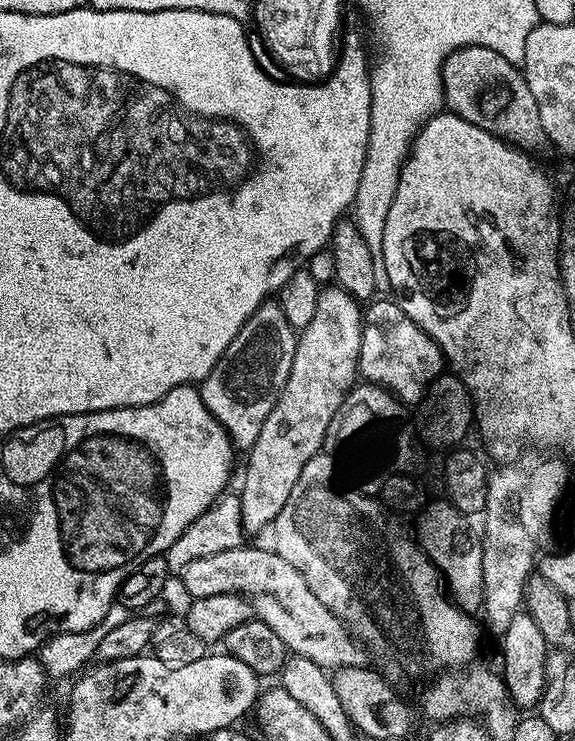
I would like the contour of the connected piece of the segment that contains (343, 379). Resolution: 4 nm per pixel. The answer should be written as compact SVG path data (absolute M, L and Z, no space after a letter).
M339 286L321 287L314 318L310 318L308 325L299 329L295 337L290 374L286 374L282 390L276 395L274 408L266 414L266 422L262 422L258 430L258 438L246 452L248 461L244 464L244 481L238 489L245 533L263 533L268 524L278 518L282 506L286 506L286 498L290 498L290 490L294 490L294 482L298 482L302 466L306 466L310 458L321 455L330 418L334 418L338 406L342 406L344 396L353 387L358 374L356 358L360 353L361 327L362 308L358 301Z

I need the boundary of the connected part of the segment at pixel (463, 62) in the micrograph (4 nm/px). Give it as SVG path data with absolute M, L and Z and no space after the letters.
M481 44L466 46L451 52L442 66L442 86L447 111L474 122L493 136L507 140L529 154L540 154L548 144L548 136L542 130L542 118L538 114L538 102L530 94L523 71L510 63L498 50L490 50Z

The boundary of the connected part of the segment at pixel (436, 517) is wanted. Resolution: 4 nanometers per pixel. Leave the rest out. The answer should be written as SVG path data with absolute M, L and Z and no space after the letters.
M440 498L437 504L431 504L419 513L415 539L427 553L428 559L436 565L436 571L440 573L452 603L466 613L479 613L484 606L482 558L485 535L481 525L473 517L449 504L447 499Z

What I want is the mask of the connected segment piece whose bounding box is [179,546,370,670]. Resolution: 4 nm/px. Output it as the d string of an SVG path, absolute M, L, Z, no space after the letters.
M241 546L230 550L218 550L218 554L206 554L206 558L194 558L190 566L179 573L184 588L192 600L210 598L214 594L242 596L252 606L255 619L266 622L293 657L314 662L317 668L339 670L362 668L369 663L369 653L363 644L349 632L322 602L318 602L306 580L290 562L278 558L267 547Z

